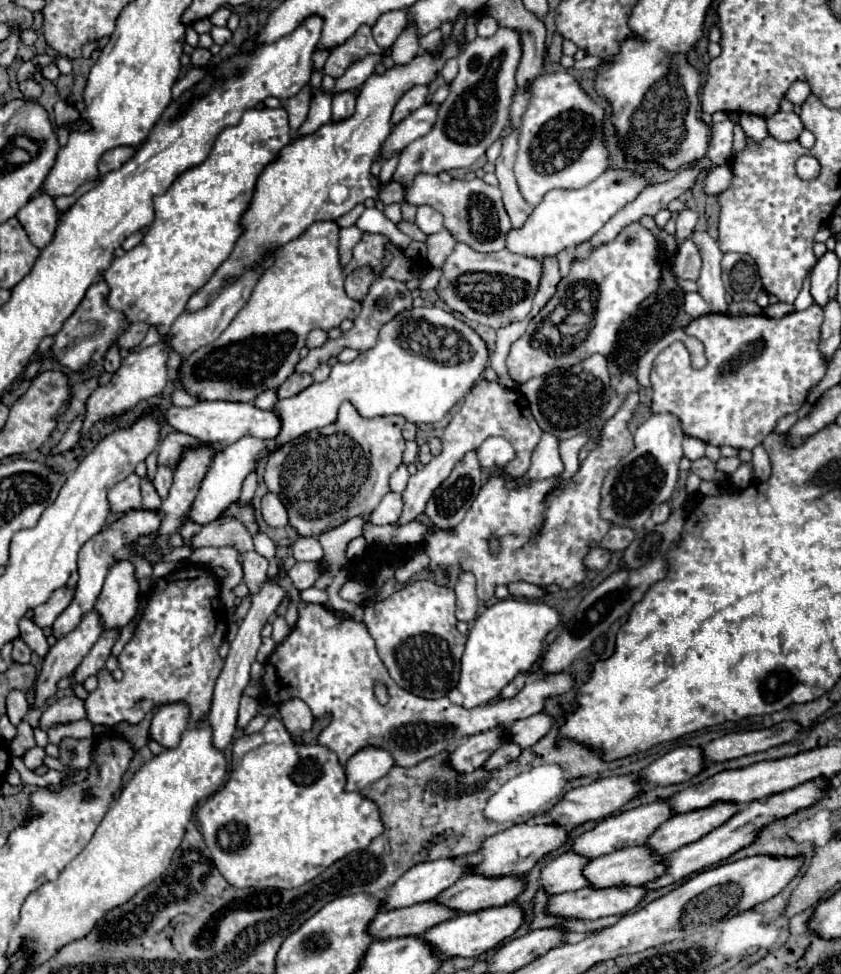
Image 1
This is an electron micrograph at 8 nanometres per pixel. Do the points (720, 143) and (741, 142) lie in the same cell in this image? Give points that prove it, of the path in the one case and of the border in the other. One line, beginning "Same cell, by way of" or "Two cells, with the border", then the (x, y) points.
Two cells, with the border (728, 117), (731, 118), (731, 120), (735, 121), (733, 144), (734, 152)

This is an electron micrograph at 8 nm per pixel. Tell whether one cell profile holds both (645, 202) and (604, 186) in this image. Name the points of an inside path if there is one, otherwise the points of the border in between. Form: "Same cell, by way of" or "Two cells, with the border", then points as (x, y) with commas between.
Two cells, with the border (590, 239), (591, 236), (594, 236), (601, 230), (611, 219), (611, 216), (614, 216), (623, 206), (635, 200), (648, 185)

